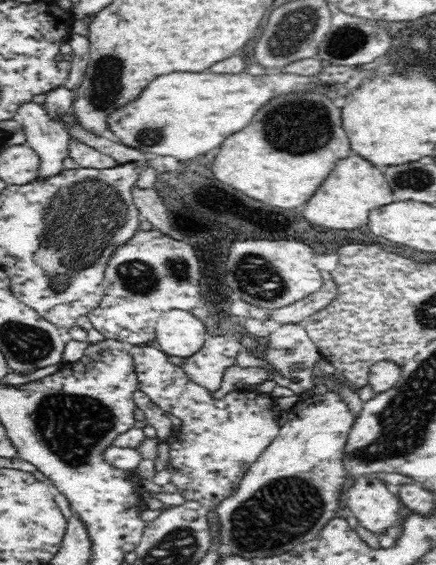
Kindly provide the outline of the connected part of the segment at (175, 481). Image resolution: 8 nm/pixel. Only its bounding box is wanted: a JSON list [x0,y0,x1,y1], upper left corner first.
[128,344,280,509]

